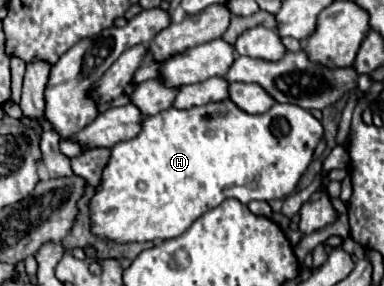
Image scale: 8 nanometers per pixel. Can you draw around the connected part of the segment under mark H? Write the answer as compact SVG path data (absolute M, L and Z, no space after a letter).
M230 100L212 102L212 104L204 104L204 106L194 106L194 108L188 108L188 110L178 110L178 108L162 110L162 114L156 114L156 116L150 116L150 118L142 120L142 130L140 130L140 134L134 140L120 142L118 146L112 146L110 160L108 160L108 164L102 170L102 182L100 182L100 186L96 186L96 192L94 192L92 200L90 200L90 230L98 238L112 240L116 244L156 242L158 238L160 240L170 240L170 238L176 238L182 232L186 232L196 218L200 218L204 212L216 208L218 204L222 204L228 198L236 198L242 204L248 204L252 200L266 200L268 202L268 200L276 200L276 198L286 198L288 194L294 192L294 188L298 186L302 174L306 172L308 164L312 162L314 150L316 150L318 142L322 140L322 134L324 134L322 124L308 110L304 110L300 106L294 106L294 104L278 104L276 102L268 112L254 114L254 116L246 114L244 110L240 110Z

